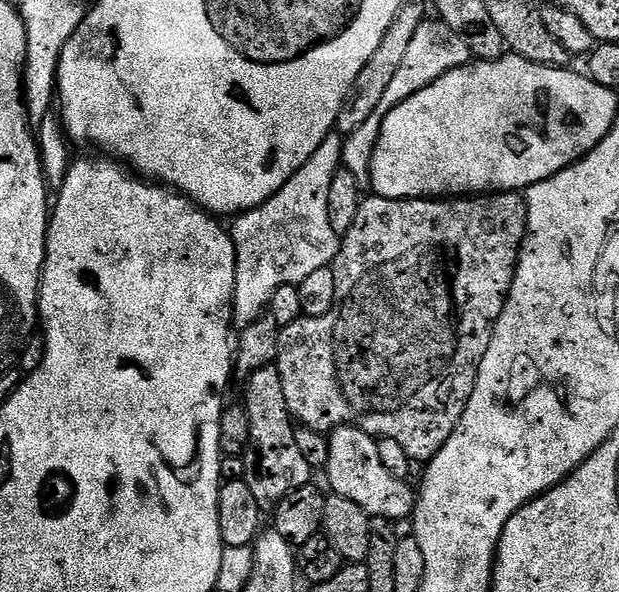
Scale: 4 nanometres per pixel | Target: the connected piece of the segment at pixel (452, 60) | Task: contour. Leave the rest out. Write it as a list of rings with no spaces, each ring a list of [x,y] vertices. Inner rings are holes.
[[[426,20],[414,34],[410,49],[406,52],[402,65],[386,88],[378,108],[353,134],[343,135],[338,132],[328,134],[314,156],[286,182],[267,205],[274,208],[276,214],[249,212],[239,215],[230,226],[230,233],[236,245],[236,301],[232,308],[232,321],[243,328],[254,324],[266,314],[274,292],[283,286],[299,286],[306,276],[318,272],[318,268],[332,266],[336,255],[340,253],[341,235],[334,232],[330,224],[329,196],[330,185],[334,176],[343,165],[362,184],[369,181],[372,172],[372,157],[382,132],[384,118],[400,102],[410,100],[414,92],[430,88],[446,72],[459,66],[467,66],[473,61],[470,44],[458,32],[450,29],[445,22]],[[344,141],[344,142],[343,142]]]

